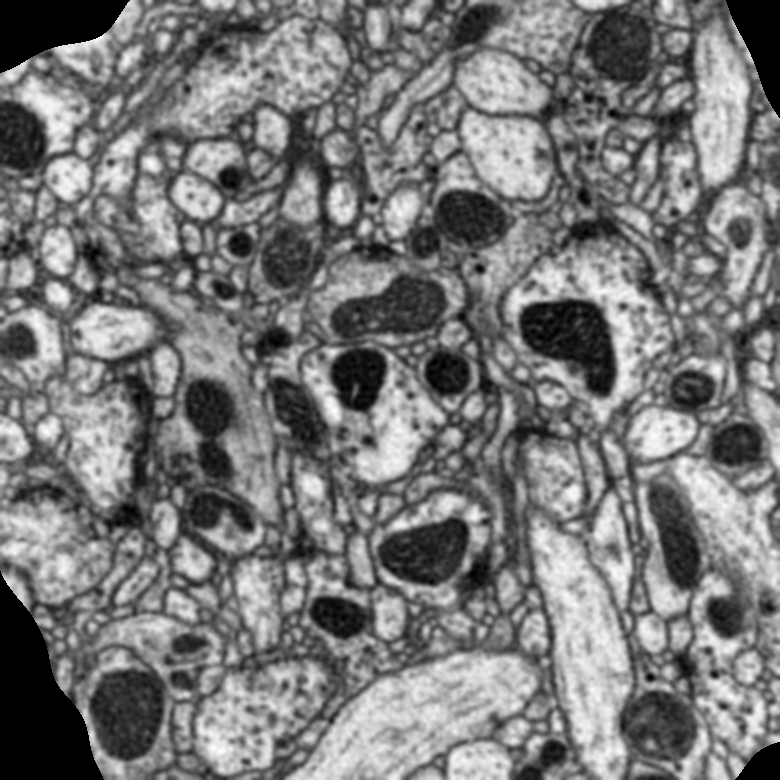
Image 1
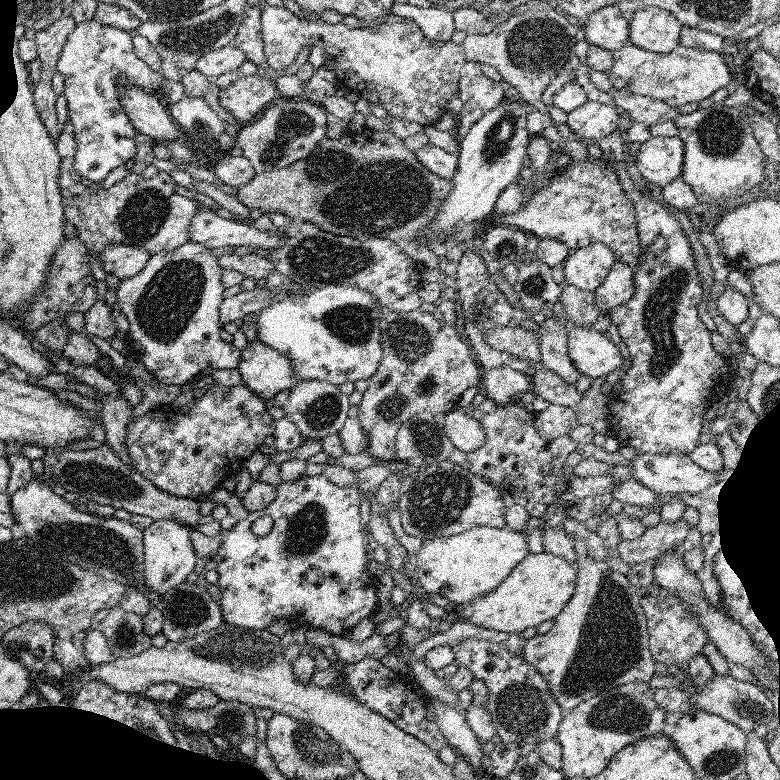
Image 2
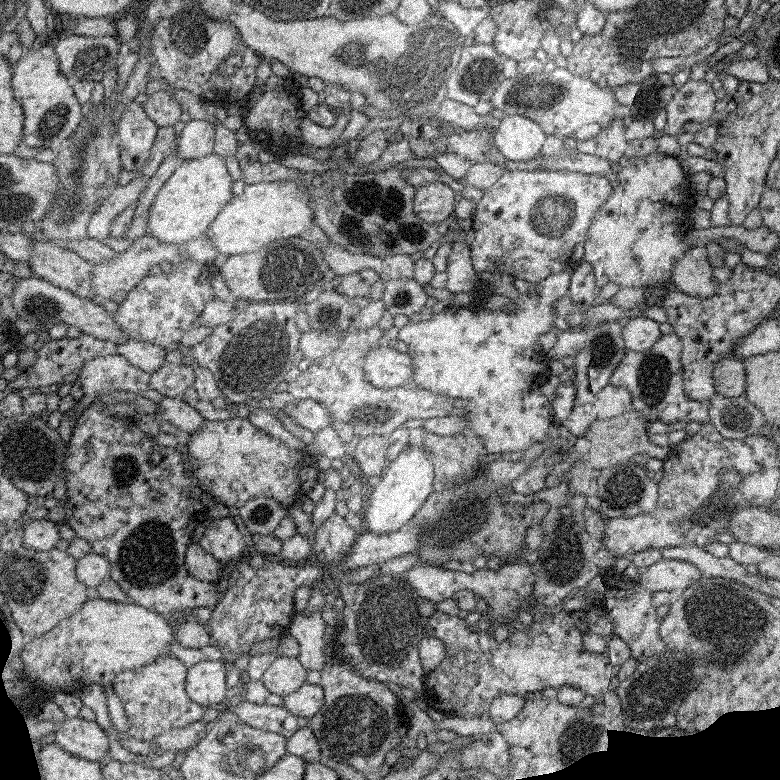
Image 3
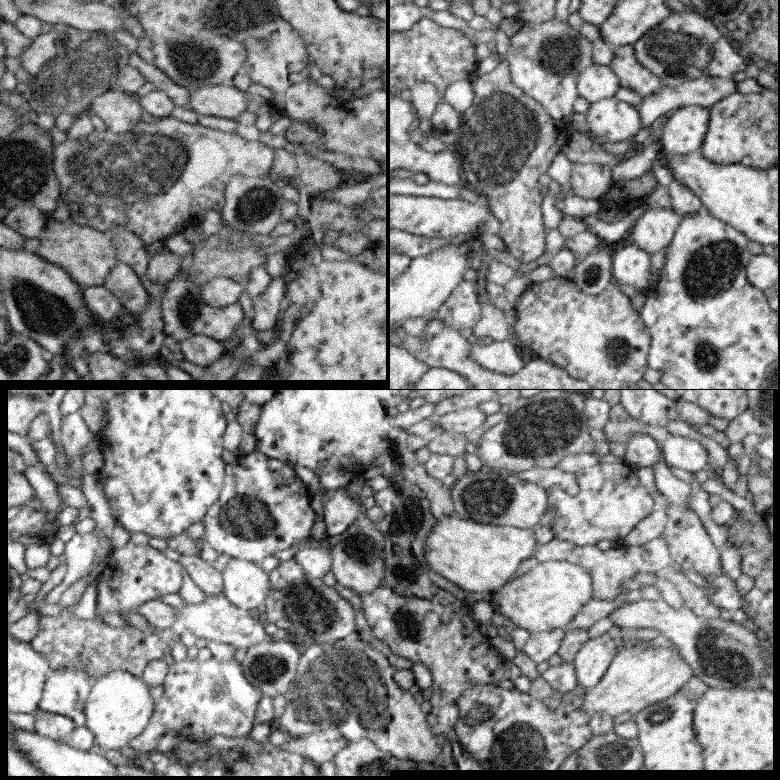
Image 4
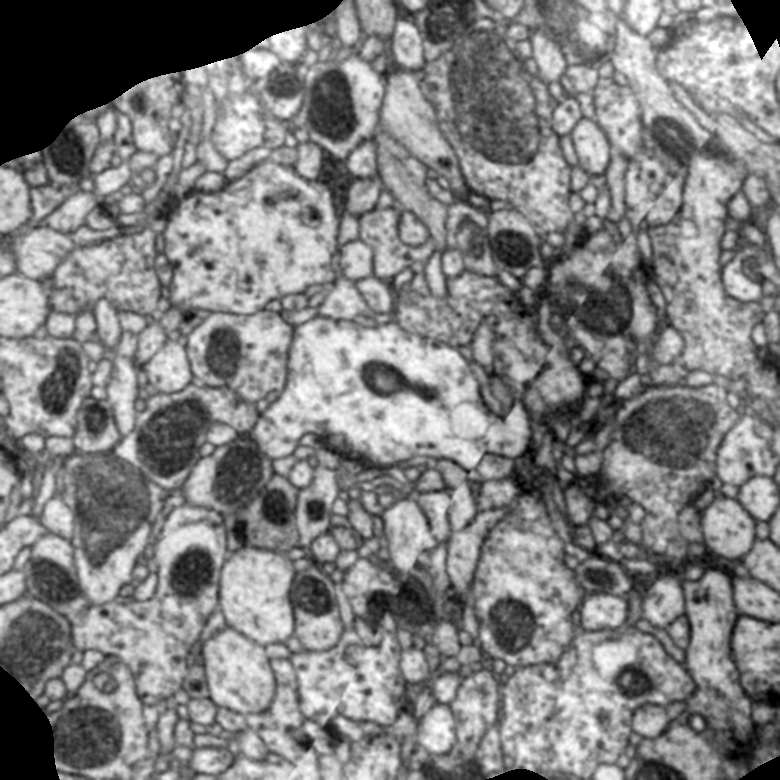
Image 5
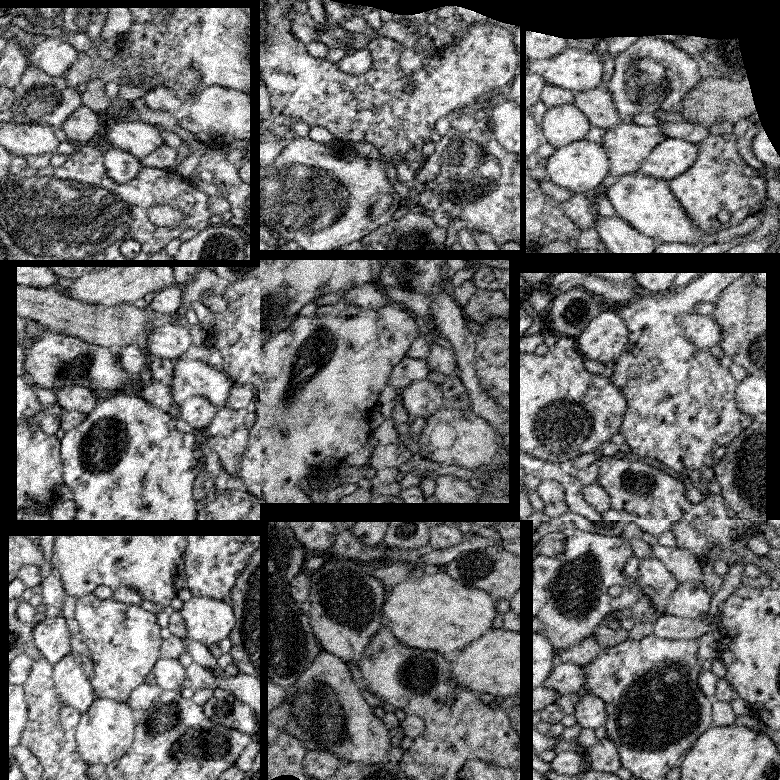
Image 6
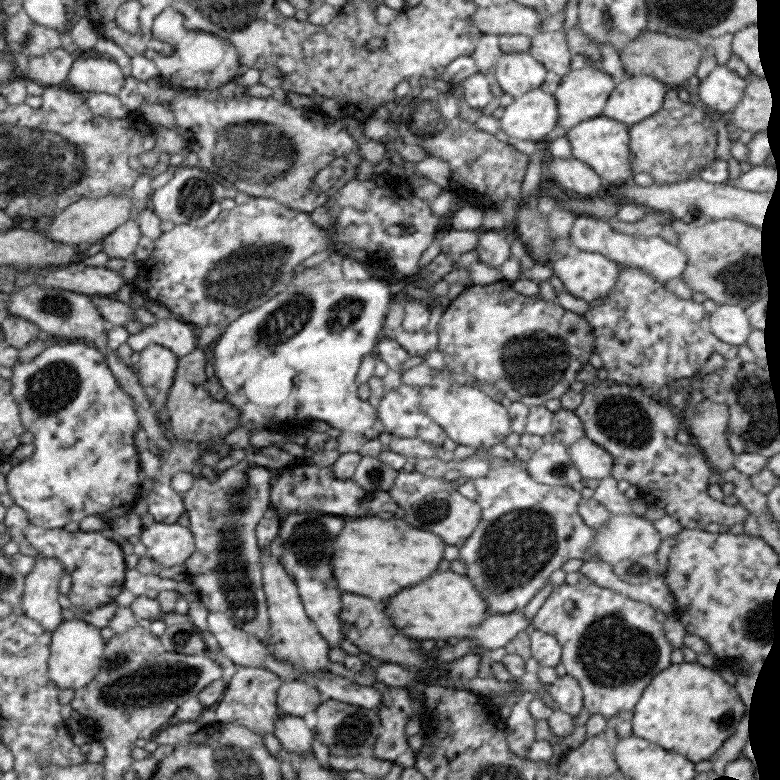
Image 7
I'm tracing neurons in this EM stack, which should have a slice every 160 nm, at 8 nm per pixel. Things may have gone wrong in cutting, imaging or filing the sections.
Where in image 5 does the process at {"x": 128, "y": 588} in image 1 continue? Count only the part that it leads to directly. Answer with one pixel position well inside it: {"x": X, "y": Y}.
{"x": 716, "y": 330}

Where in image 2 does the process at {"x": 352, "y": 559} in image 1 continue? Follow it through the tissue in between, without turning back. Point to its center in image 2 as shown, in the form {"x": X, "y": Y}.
{"x": 253, "y": 267}

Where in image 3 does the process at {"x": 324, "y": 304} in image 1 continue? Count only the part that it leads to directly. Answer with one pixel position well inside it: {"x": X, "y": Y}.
{"x": 336, "y": 380}

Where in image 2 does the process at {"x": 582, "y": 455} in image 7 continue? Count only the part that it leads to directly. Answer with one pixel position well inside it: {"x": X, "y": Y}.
{"x": 666, "y": 475}

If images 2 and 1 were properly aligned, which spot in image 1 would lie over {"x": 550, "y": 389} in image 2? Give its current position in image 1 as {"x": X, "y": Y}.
{"x": 321, "y": 175}

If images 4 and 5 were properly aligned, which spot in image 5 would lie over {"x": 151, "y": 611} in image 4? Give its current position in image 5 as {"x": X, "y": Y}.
{"x": 101, "y": 297}

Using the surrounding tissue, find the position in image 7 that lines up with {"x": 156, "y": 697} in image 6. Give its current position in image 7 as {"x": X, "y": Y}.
{"x": 118, "y": 631}

